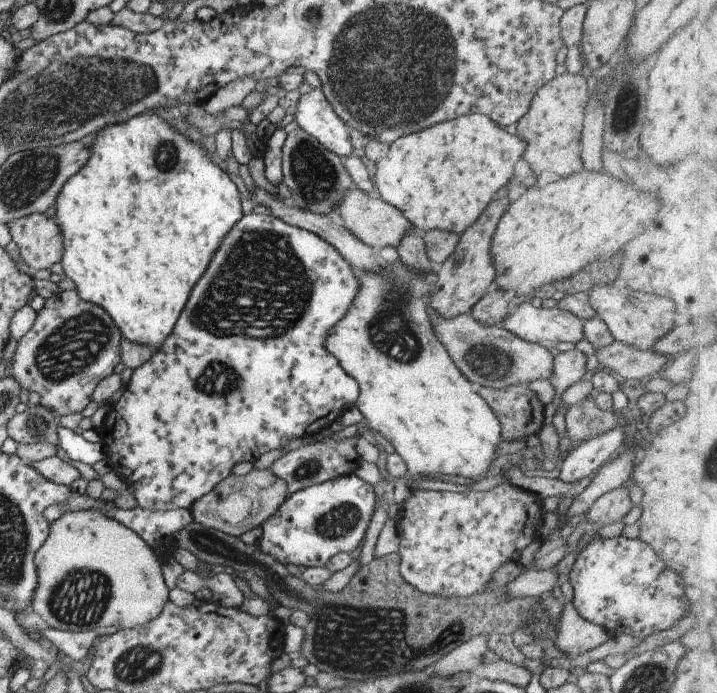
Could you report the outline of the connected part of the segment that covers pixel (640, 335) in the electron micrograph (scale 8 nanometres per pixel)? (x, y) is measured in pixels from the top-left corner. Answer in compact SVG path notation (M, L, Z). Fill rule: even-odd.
M622 283L595 287L587 296L595 316L606 324L612 338L628 347L648 351L674 326L672 304L663 297L631 290Z

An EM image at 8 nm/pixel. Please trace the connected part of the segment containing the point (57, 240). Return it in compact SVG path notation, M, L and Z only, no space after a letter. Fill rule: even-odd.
M33 213L5 224L17 244L19 256L31 272L49 268L61 260L64 251L62 232L53 218L47 219L44 214Z

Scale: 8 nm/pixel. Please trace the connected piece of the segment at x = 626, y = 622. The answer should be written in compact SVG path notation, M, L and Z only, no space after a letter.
M597 534L575 556L566 576L571 584L571 602L577 614L601 626L609 636L627 634L643 638L671 628L685 616L689 600L683 592L683 580L665 568L653 550L639 538L621 535L600 539Z

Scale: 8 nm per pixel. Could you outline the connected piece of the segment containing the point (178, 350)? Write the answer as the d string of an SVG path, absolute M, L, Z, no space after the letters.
M248 213L239 218L222 238L222 243L213 253L204 273L199 275L198 281L191 287L170 335L162 340L157 350L152 349L150 357L141 366L133 369L129 380L123 385L123 393L115 403L107 406L102 423L96 429L110 470L127 484L134 505L152 511L190 509L198 498L230 474L229 470L236 462L253 463L264 452L281 448L295 438L315 436L337 421L341 412L354 404L358 386L353 378L343 372L338 360L329 354L324 342L330 328L346 313L355 293L358 293L358 280L349 264L316 234L289 226L271 215Z

